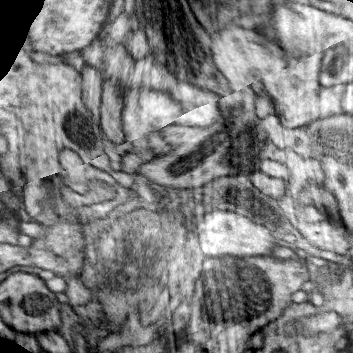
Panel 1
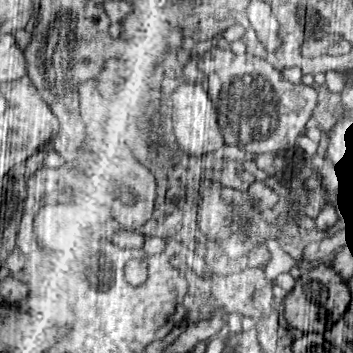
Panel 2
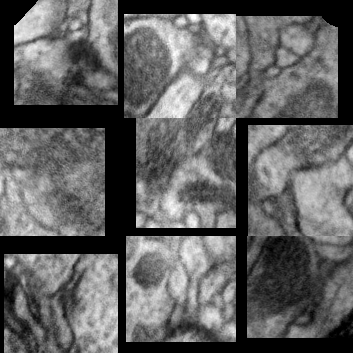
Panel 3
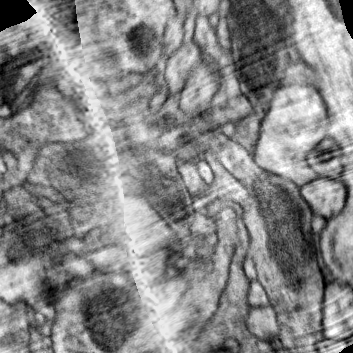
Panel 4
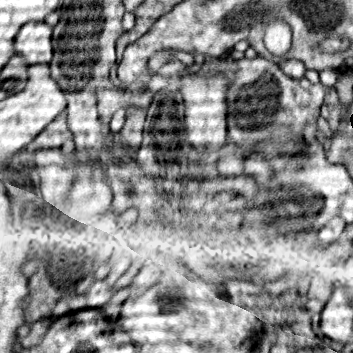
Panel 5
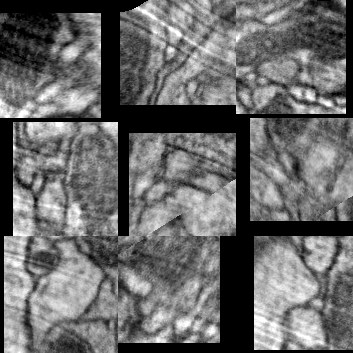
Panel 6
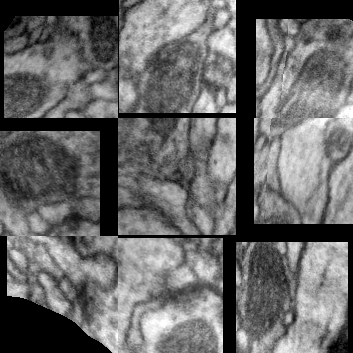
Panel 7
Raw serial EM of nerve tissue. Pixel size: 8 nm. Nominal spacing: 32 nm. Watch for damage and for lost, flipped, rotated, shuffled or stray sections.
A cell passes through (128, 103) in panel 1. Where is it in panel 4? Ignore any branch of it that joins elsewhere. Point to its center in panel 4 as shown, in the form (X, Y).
(200, 84)

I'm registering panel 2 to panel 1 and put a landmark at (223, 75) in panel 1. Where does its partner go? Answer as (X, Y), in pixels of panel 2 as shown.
(9, 171)

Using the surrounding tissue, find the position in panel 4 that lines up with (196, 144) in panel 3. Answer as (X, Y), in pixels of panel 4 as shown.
(157, 161)

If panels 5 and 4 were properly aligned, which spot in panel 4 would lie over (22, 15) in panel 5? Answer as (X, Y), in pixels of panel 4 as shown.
(349, 212)

